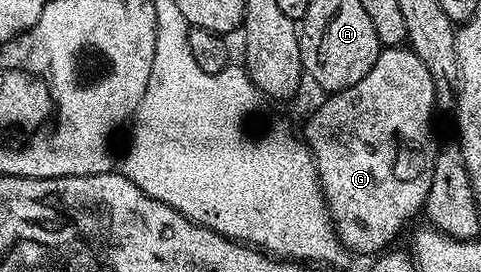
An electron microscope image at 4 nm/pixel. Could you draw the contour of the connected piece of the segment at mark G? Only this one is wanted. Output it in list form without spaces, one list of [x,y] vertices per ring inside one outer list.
[[[410,46],[383,47],[380,50],[377,61],[357,85],[353,85],[344,91],[337,91],[326,96],[327,100],[316,109],[311,115],[311,120],[307,123],[307,135],[305,142],[315,158],[315,168],[319,174],[319,184],[323,190],[323,196],[327,202],[327,211],[331,215],[331,223],[335,226],[335,231],[339,239],[343,242],[344,248],[348,252],[356,251],[359,255],[371,255],[382,252],[390,248],[391,243],[398,235],[399,230],[414,217],[423,211],[423,206],[429,193],[429,181],[433,181],[433,165],[437,154],[437,147],[431,144],[431,114],[436,114],[435,90],[433,89],[433,77],[429,77],[429,69],[425,69],[425,61],[417,57],[417,53],[411,51]]]

